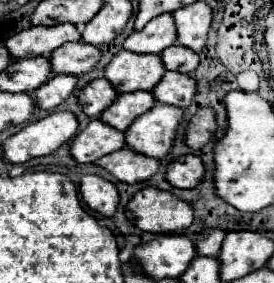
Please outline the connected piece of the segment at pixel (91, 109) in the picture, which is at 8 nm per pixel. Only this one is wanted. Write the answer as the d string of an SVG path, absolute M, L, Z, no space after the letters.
M95 79L91 81L81 93L79 93L79 103L83 105L83 111L89 117L99 117L107 107L111 107L111 103L119 97L119 93L115 93L115 87L111 87L111 83L107 83L107 79Z

